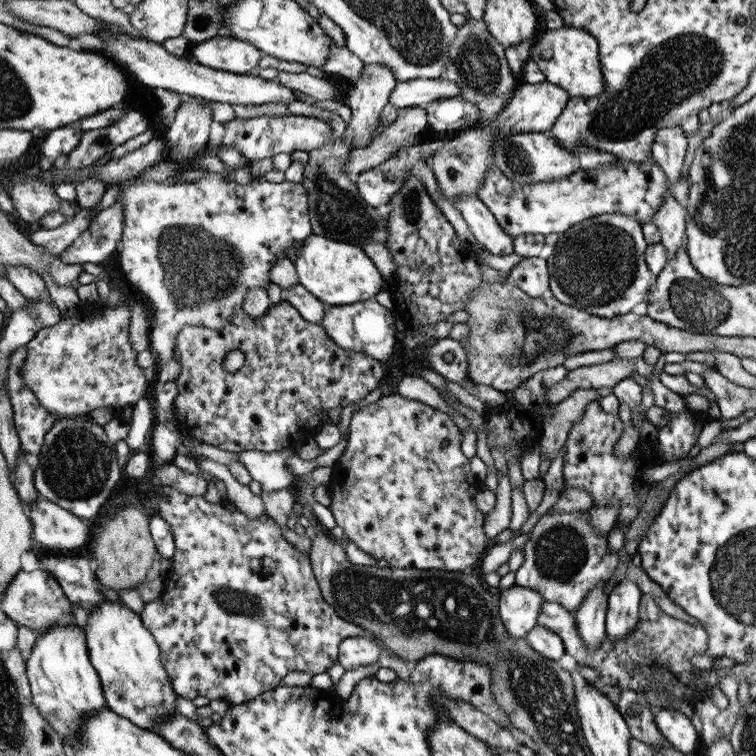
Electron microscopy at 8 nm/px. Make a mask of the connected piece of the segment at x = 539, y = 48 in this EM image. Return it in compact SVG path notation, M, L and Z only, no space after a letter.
M562 27L558 30L548 30L540 41L531 47L529 60L539 66L548 82L561 86L568 92L569 97L596 97L604 91L598 42L594 36L590 35L590 32L582 28Z

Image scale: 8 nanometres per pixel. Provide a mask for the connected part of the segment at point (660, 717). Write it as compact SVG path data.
M659 708L655 710L655 721L658 730L676 750L682 753L694 750L700 733L694 729L691 718L686 714L674 708Z

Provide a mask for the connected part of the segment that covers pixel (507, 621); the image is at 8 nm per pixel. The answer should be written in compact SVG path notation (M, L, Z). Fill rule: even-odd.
M516 584L499 592L498 616L510 635L517 639L525 637L536 626L544 597L530 588Z

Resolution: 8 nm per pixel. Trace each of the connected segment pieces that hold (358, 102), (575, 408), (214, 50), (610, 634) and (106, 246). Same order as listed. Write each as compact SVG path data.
M378 63L365 64L362 75L352 82L352 87L346 93L344 104L351 108L351 120L342 134L341 140L350 141L354 148L366 147L368 141L372 142L380 120L382 108L389 102L390 93L396 86L396 77L390 67Z
M579 389L553 408L549 418L543 421L541 460L548 458L552 462L555 459L569 438L570 426L574 426L574 423L583 418L588 404L599 399L596 389Z
M217 35L205 42L193 45L191 55L196 62L216 70L234 74L250 72L263 52L242 39Z
M627 576L611 590L605 628L608 639L620 639L638 624L642 595L640 586Z
M120 200L101 210L90 226L60 255L64 264L103 264L120 247L124 226L124 210Z

